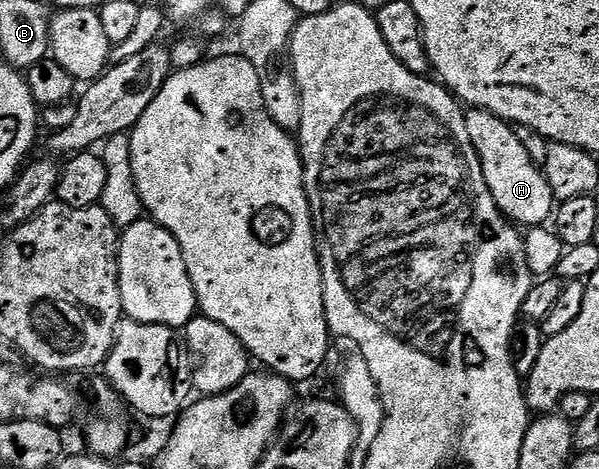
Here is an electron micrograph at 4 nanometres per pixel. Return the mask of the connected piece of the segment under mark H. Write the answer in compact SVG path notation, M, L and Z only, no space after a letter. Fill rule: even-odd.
M481 108L466 111L465 121L467 134L471 134L471 142L483 166L483 178L487 178L491 198L495 198L501 215L517 226L544 225L555 212L551 186L547 186L545 173L538 164L531 162L531 154L523 150L523 142L519 142L516 131L506 121Z

